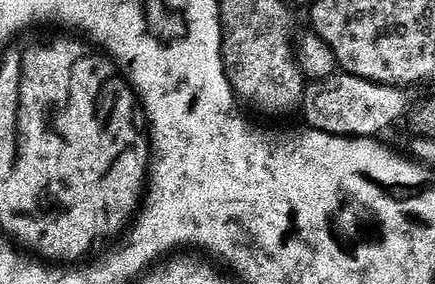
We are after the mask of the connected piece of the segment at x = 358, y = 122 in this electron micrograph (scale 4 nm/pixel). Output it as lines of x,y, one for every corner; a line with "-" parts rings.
344,72
309,83
305,87
302,113
313,131
332,136
374,138
400,119
404,110
407,111
405,96
403,89
372,83

